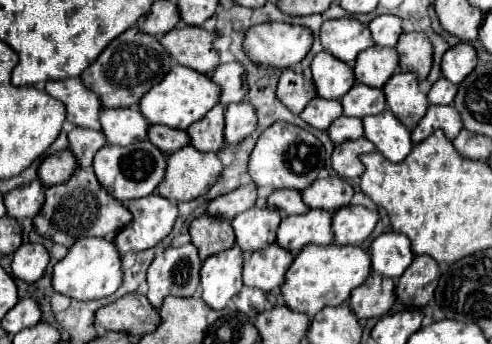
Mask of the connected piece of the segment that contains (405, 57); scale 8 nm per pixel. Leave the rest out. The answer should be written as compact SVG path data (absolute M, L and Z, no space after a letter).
M410 32L410 34L402 34L398 44L396 44L396 52L398 52L398 68L400 72L416 72L420 82L426 80L430 68L432 68L432 44L430 40L422 34L422 32Z

